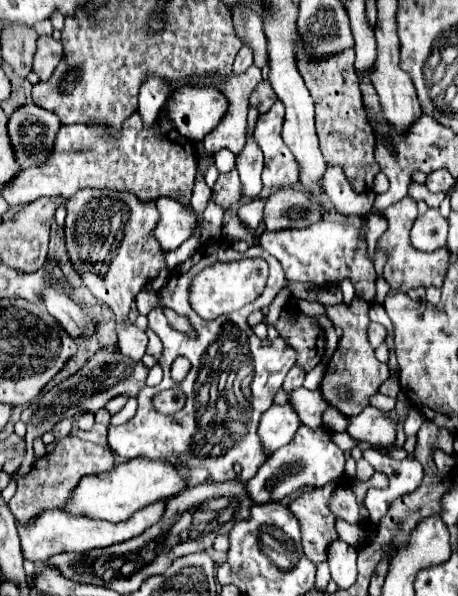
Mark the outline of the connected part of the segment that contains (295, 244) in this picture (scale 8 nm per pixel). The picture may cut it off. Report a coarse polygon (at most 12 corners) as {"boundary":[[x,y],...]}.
{"boundary":[[320,220],[264,232],[286,280],[350,278],[372,304],[376,270],[356,226]]}

